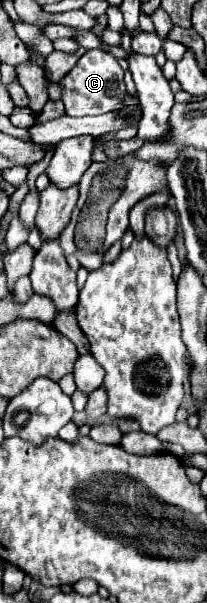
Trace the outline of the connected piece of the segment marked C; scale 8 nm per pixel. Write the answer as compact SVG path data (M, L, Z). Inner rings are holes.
M86 51L80 61L72 67L72 71L60 81L64 95L62 101L66 105L66 115L70 117L84 117L84 115L102 115L102 113L110 113L114 109L120 109L122 97L126 93L126 85L124 85L124 69L118 65L118 61L100 51Z

